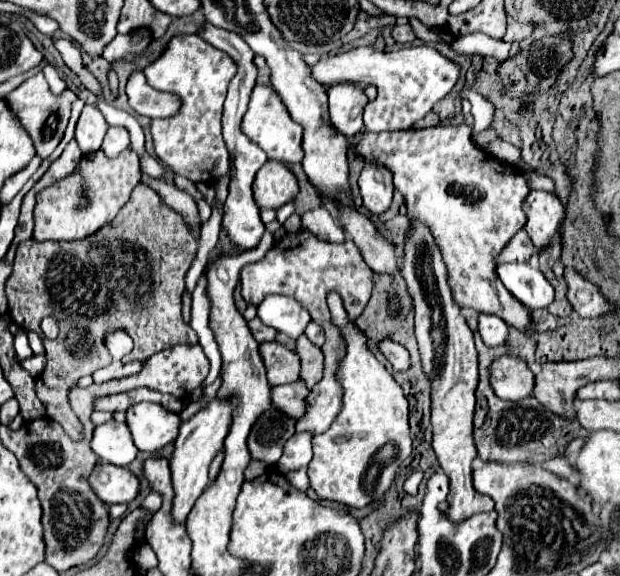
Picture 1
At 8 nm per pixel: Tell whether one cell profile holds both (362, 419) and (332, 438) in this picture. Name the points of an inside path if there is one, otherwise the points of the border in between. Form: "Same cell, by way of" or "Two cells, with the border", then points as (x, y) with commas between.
Same cell, by way of (346, 430)

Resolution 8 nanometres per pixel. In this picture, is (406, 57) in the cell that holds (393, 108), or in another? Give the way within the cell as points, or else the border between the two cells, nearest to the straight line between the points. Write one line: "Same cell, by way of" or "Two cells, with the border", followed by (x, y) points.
Same cell, by way of (383, 74)

